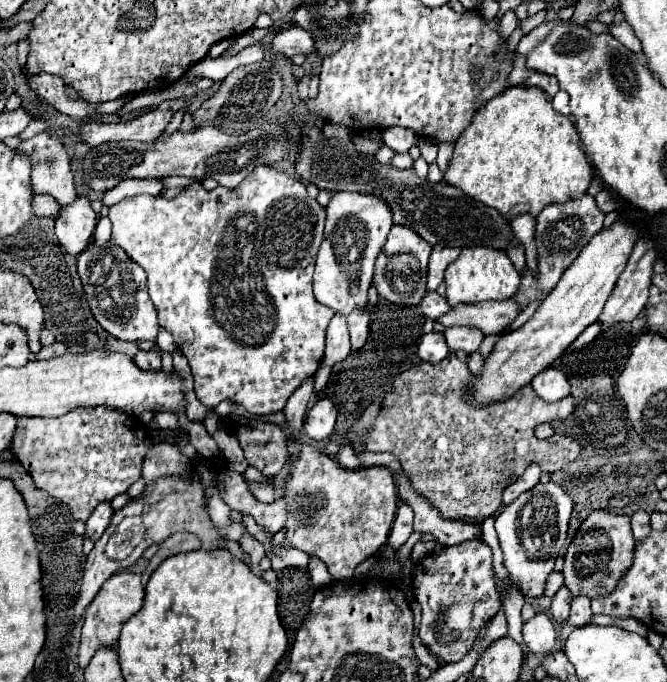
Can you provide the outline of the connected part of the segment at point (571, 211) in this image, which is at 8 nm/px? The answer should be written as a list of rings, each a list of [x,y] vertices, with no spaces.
[[[584,195],[580,199],[572,199],[566,203],[548,205],[536,219],[536,245],[538,245],[538,279],[526,269],[522,275],[522,287],[516,293],[516,301],[522,307],[528,307],[536,297],[554,289],[562,273],[572,265],[572,261],[580,255],[580,251],[590,243],[590,239],[602,231],[604,213],[596,207],[592,195]]]

